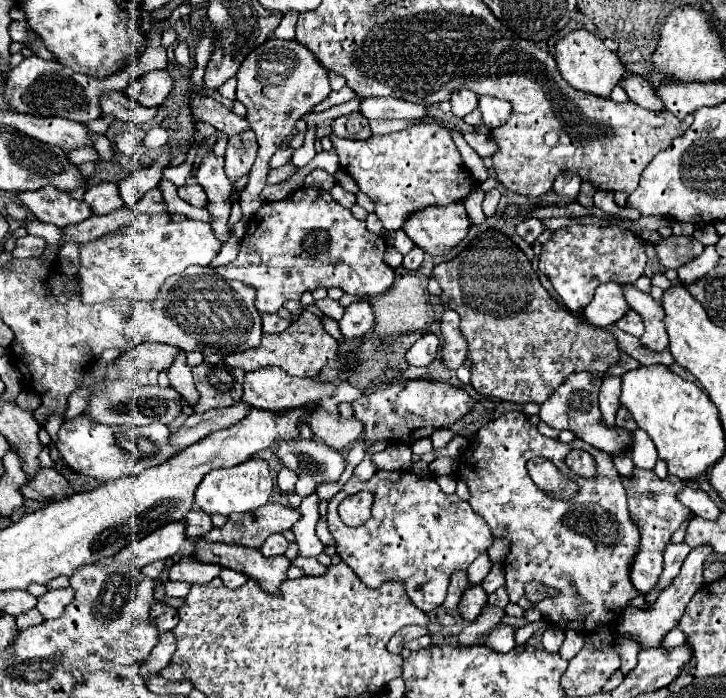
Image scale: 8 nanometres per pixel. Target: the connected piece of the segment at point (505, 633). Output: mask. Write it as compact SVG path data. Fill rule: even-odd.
M501 626L501 628L495 628L487 640L485 640L485 646L493 648L495 652L509 652L511 648L515 648L515 638L513 638L515 630L511 626Z

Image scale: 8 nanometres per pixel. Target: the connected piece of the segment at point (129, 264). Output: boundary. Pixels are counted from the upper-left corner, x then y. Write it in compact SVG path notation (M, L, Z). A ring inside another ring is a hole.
M167 212L137 214L131 226L81 246L81 298L87 304L111 298L155 300L157 290L167 276L179 274L191 264L209 266L217 254L219 240L209 224L189 218L171 222Z

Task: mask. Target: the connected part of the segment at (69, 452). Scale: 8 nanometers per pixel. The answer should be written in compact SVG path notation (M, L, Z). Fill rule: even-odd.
M77 416L73 420L65 420L57 434L57 450L61 454L61 460L75 472L93 476L97 480L109 480L109 478L121 478L121 476L133 476L143 472L145 468L157 466L171 458L177 450L173 450L167 444L169 430L161 422L153 422L149 426L143 426L143 438L139 438L139 432L129 426L105 426L91 422L85 416Z

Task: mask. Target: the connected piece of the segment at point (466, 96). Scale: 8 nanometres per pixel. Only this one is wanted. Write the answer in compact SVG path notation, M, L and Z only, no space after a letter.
M455 90L451 94L451 112L457 118L463 118L465 114L469 114L471 110L477 108L477 96L471 90Z

